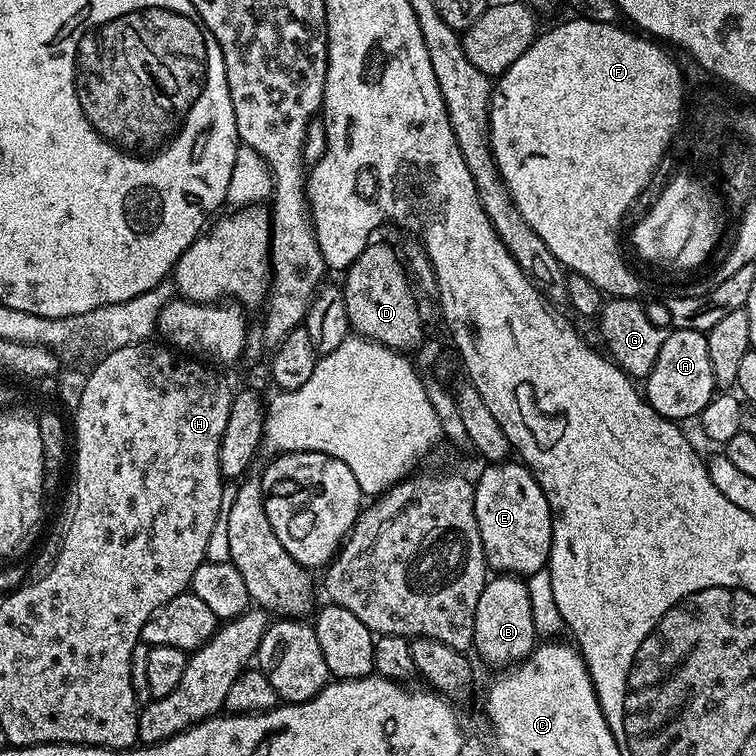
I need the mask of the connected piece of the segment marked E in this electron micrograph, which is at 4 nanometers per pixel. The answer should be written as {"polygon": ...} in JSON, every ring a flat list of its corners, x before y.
{"polygon":[[505,462,503,464,488,464,480,472,480,477,475,477,472,493,474,494,474,518,478,522,478,534,482,538,482,546,484,547,484,559,488,561,489,569,496,574,507,574,510,576,518,576,527,578,535,574,536,571,542,571,548,567,548,555,550,554,550,546,552,545,552,511,546,502,546,494,542,490,542,486,538,486,536,475,529,470,527,464,523,462]]}

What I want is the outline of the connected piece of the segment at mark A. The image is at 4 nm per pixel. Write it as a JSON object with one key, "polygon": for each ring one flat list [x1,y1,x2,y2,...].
{"polygon":[[678,328,669,331,665,335,662,342,662,350,658,350,658,362,654,362,654,366,650,370,650,374,646,377,646,383,643,385,642,392,646,397,648,405,655,412,662,414,667,420,673,422,685,422,691,416,699,417,717,395,716,379,714,378,714,368,710,366,710,349,706,346,708,341,705,333,698,330,686,330]]}

